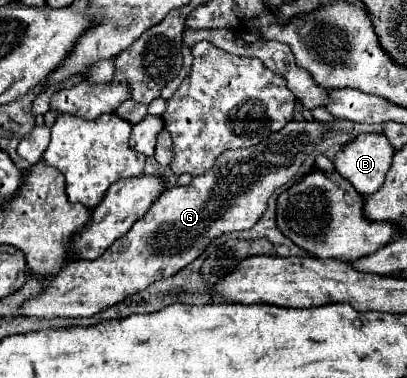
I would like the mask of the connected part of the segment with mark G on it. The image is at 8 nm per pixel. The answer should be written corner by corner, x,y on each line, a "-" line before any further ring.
292,120
280,132
274,132
268,140
262,140
252,148
224,152
216,160
216,166
210,172
196,176
190,186
174,186
166,190
148,214
100,258
80,258
66,264
44,292
24,302
22,314
36,318
88,318
148,288
152,282
180,272
202,254
212,238
252,228
264,214
268,198
280,186
290,182
306,156
332,134
336,132
330,130
326,122

